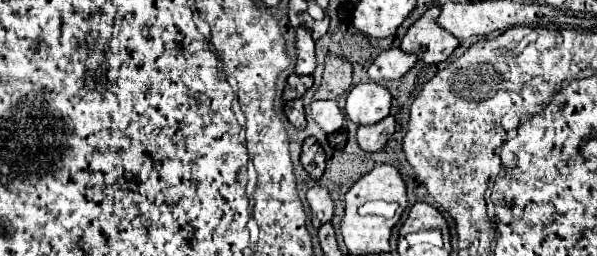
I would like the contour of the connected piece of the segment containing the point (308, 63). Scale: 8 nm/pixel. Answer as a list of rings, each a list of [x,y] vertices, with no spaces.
[[[306,27],[296,29],[296,65],[294,73],[296,75],[312,75],[316,69],[316,59],[314,59],[314,41],[312,35]]]

